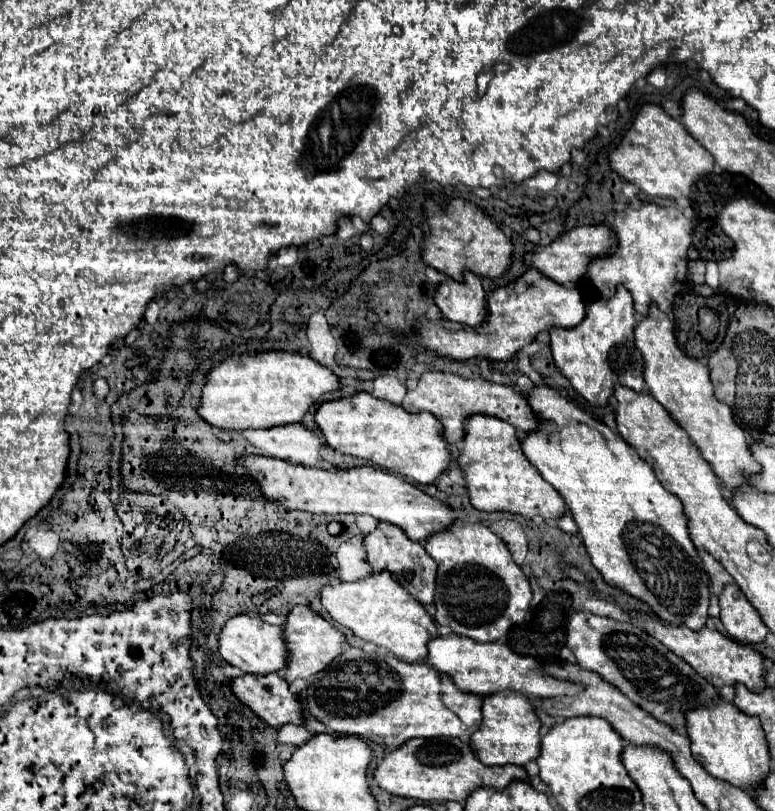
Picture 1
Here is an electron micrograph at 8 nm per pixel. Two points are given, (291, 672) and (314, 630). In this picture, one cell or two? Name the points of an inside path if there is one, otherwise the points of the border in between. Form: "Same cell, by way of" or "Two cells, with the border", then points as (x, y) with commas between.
Same cell, by way of (315, 655)

